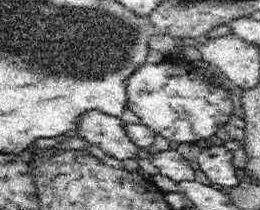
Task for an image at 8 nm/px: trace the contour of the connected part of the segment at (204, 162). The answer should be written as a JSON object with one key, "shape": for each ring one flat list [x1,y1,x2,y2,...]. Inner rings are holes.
{"shape":[[219,145,205,147,197,154,197,162,211,183,227,187,237,184,238,170,233,166,229,149]]}

